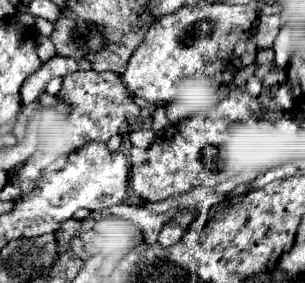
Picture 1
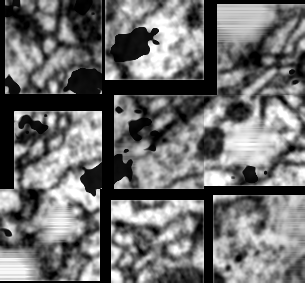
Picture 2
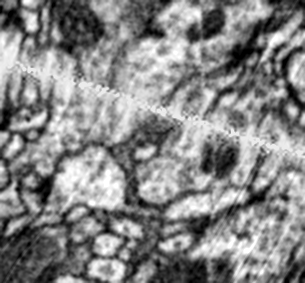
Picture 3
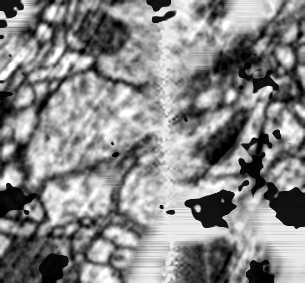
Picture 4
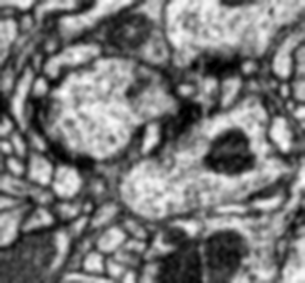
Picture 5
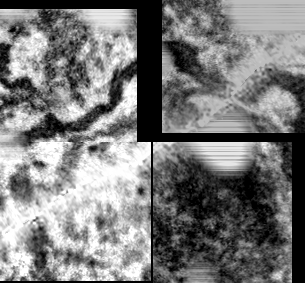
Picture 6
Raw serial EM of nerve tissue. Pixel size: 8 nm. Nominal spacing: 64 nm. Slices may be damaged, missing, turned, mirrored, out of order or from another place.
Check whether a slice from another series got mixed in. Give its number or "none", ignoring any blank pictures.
6

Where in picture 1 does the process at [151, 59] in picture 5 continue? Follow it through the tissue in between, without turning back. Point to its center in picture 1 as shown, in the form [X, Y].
[104, 29]

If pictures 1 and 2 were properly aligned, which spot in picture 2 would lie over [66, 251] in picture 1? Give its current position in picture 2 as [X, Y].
[70, 253]

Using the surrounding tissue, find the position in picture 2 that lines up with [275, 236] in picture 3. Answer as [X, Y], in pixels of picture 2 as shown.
[272, 243]

